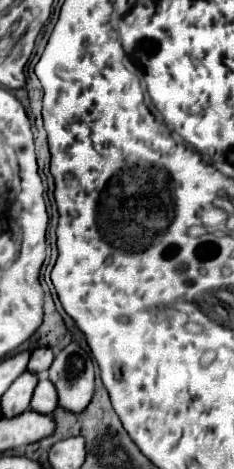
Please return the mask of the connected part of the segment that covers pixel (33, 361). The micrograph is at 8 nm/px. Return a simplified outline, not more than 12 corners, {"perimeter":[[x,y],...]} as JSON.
{"perimeter":[[50,346],[36,348],[30,356],[28,370],[44,372],[54,362]]}

